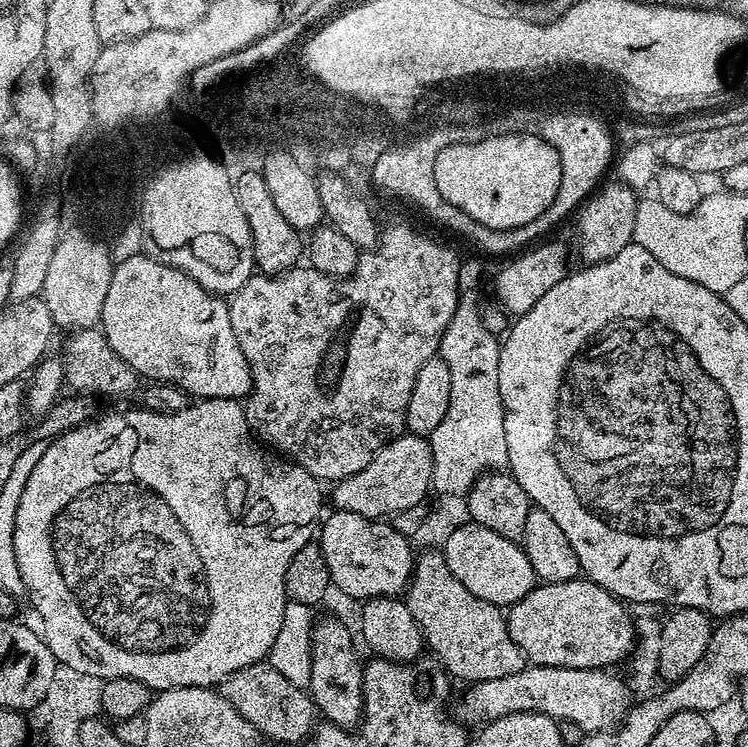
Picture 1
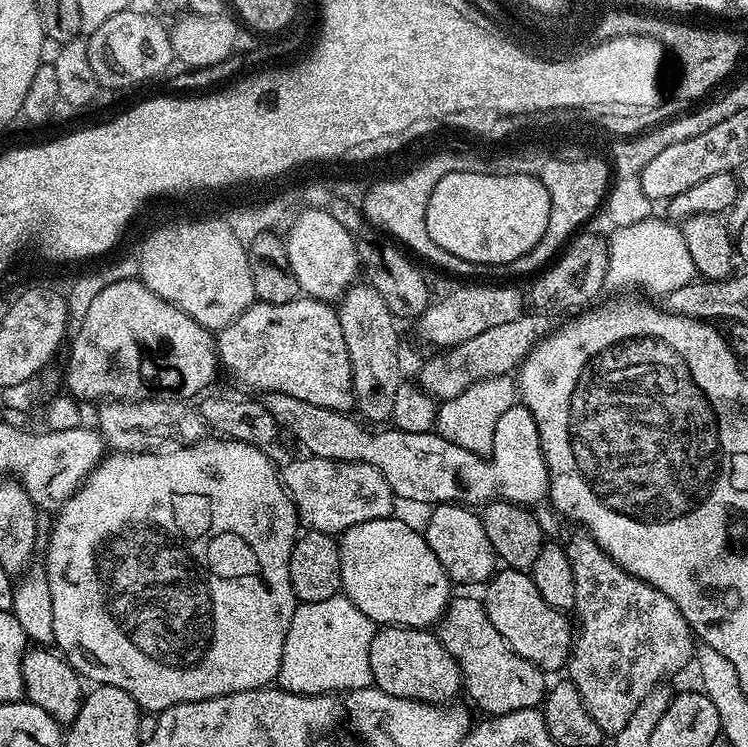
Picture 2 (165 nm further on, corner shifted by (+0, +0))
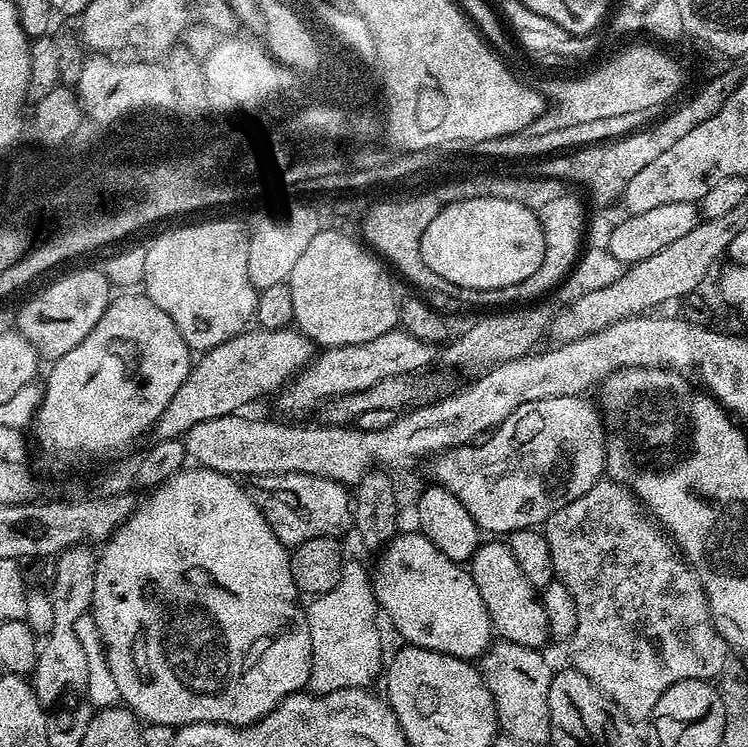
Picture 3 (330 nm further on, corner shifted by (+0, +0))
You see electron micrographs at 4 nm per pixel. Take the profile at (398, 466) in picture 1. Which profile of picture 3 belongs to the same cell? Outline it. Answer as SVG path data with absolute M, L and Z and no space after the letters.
M287 472L269 476L253 476L250 480L252 503L262 510L270 530L286 546L310 542L319 536L339 537L352 524L352 502L345 485L314 474Z

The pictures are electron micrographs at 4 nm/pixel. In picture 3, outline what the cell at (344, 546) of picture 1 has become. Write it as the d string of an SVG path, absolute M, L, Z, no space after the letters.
M401 531L384 545L376 560L376 569L371 569L372 589L381 613L388 615L390 623L396 627L404 644L413 644L426 650L457 656L463 660L475 661L484 655L488 645L493 643L494 629L492 619L474 586L474 578L467 567L455 564L434 542L427 540L423 532Z

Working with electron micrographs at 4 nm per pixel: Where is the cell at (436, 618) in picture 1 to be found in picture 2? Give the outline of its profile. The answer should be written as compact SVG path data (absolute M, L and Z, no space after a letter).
M453 595L448 602L448 609L444 612L438 625L438 635L442 646L446 646L446 650L460 667L463 691L466 696L468 692L469 698L484 711L484 714L501 716L510 714L514 710L535 708L543 701L546 695L545 673L538 666L526 662L526 658L519 656L508 645L506 638L502 638L502 634L498 634L498 630L494 630L494 622L490 622L490 618L486 614L483 599L476 597L475 600L472 596Z

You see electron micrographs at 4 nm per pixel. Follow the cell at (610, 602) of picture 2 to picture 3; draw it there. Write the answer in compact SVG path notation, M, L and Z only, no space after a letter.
M601 478L595 486L586 490L586 494L582 494L582 498L574 498L574 502L563 504L557 512L550 514L550 518L542 525L542 531L550 546L550 558L554 562L556 579L562 582L562 586L566 586L566 590L570 590L570 594L574 594L574 602L578 606L578 626L570 641L571 667L579 670L586 678L590 678L590 682L594 682L598 690L605 692L632 721L647 721L651 717L654 706L658 706L658 698L662 698L662 694L666 694L666 690L670 690L674 682L715 681L717 679L716 675L728 664L730 649L722 638L722 634L718 634L712 615L708 613L708 599L704 593L704 587L700 585L700 579L696 577L695 572L682 559L668 533L661 530L656 521L642 511L635 494L629 488L625 488L623 484L617 484L615 480Z

